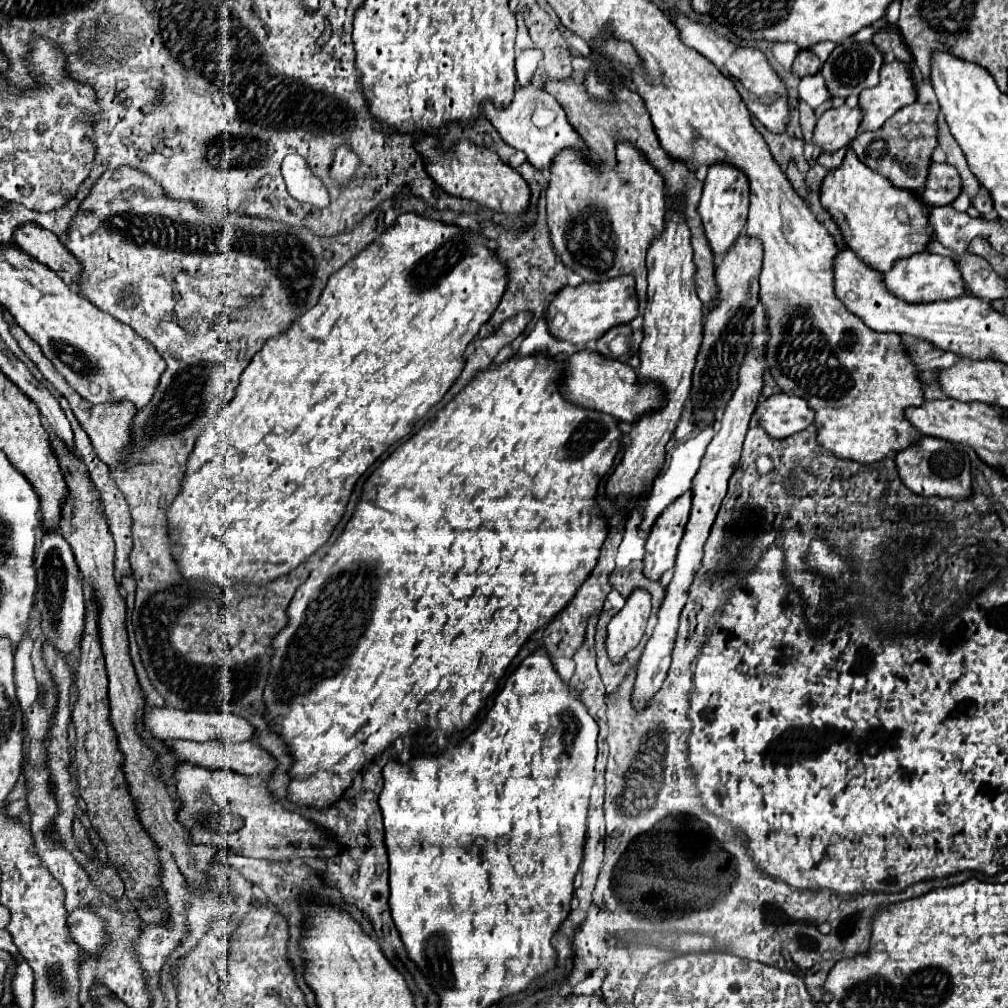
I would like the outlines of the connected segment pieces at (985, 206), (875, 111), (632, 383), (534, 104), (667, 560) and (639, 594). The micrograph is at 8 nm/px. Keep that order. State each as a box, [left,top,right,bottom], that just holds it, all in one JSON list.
[[972,193,994,215],[860,61,916,131],[564,351,660,423],[482,85,588,169],[644,493,692,581],[606,589,650,663]]

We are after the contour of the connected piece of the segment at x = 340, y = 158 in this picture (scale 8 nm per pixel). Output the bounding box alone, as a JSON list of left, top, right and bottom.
[330,147,358,183]

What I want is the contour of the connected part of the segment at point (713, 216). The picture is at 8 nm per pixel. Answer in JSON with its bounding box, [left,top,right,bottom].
[698,165,750,261]

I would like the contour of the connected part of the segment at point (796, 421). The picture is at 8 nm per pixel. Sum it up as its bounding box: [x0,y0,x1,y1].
[760,393,814,439]

